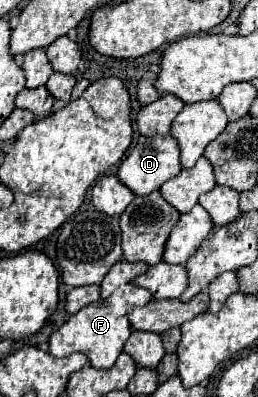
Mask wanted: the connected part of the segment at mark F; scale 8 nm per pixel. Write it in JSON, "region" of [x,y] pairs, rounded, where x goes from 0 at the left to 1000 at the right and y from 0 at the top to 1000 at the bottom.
{"region":[[[523,715],[461,720],[422,751],[314,776],[236,826],[221,826],[190,851],[190,892],[213,902],[252,902],[283,887],[322,887],[360,927],[430,927],[453,897],[477,887],[477,866],[508,846],[492,786],[516,771],[562,771],[570,761],[585,761],[585,746],[578,736],[562,736],[562,725],[539,725]]]}

